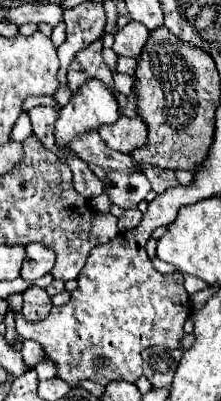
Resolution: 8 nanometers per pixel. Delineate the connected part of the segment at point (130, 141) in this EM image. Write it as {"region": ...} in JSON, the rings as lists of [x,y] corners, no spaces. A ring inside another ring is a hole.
{"region":[[[119,116],[117,122],[113,122],[109,126],[101,126],[99,134],[111,150],[119,150],[123,154],[129,154],[131,150],[141,148],[145,144],[147,126],[137,116],[135,118]]]}

